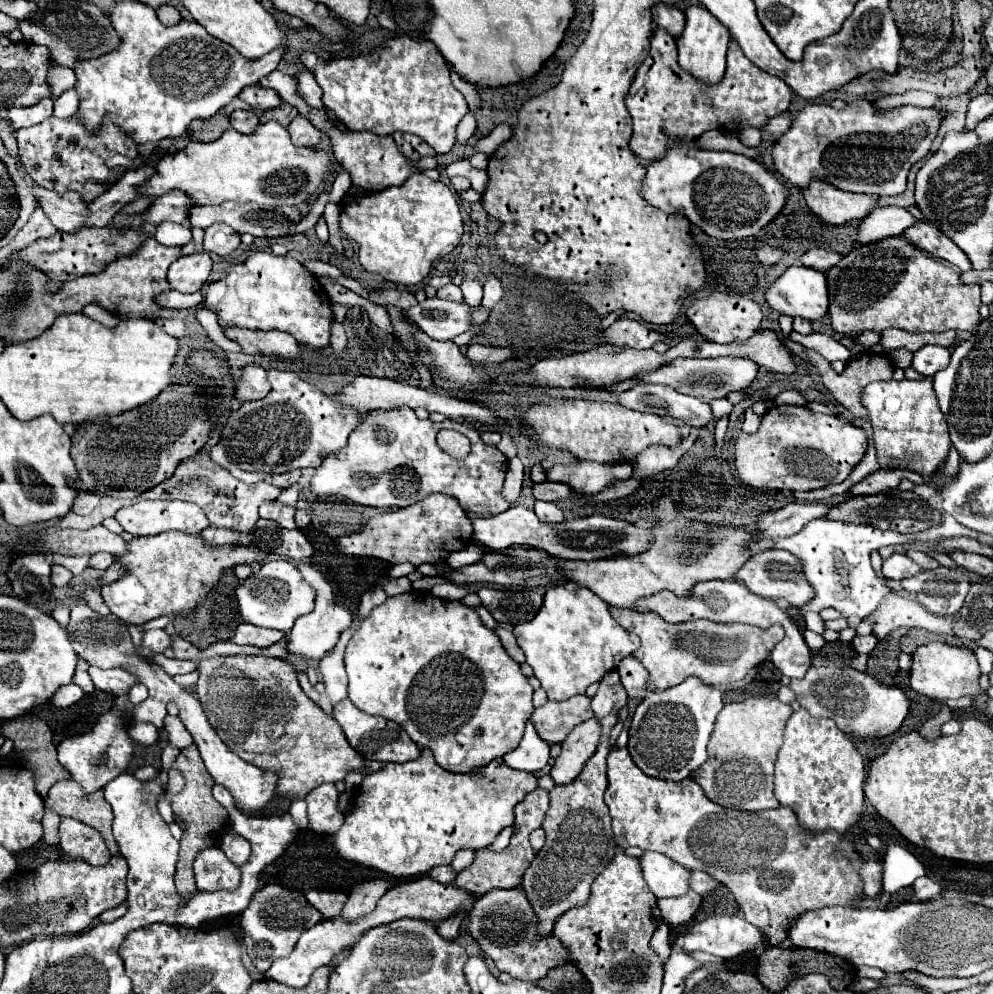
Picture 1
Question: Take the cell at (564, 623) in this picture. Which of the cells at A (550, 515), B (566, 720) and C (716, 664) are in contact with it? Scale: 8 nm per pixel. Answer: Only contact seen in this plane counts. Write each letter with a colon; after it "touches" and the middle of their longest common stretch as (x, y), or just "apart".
A: apart
B: touches (566, 698)
C: touches (624, 628)

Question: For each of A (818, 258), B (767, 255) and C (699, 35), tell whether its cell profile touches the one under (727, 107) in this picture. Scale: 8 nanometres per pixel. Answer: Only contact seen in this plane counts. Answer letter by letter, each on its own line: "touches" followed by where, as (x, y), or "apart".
A: apart
B: apart
C: touches (682, 67)

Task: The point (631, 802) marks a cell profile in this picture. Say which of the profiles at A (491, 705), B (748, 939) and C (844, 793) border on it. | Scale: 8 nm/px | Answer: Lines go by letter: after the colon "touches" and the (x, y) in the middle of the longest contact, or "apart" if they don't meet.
A: apart
B: touches (757, 926)
C: touches (805, 828)

